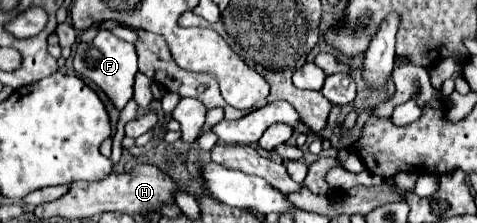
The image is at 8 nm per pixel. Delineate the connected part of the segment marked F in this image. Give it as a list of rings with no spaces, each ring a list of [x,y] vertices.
[[[98,31],[98,35],[90,43],[78,43],[76,53],[74,53],[74,69],[76,73],[92,79],[108,97],[110,101],[118,107],[124,109],[124,105],[132,99],[132,85],[134,85],[134,75],[138,73],[136,65],[136,47],[132,43],[126,43],[112,35],[110,31]]]

